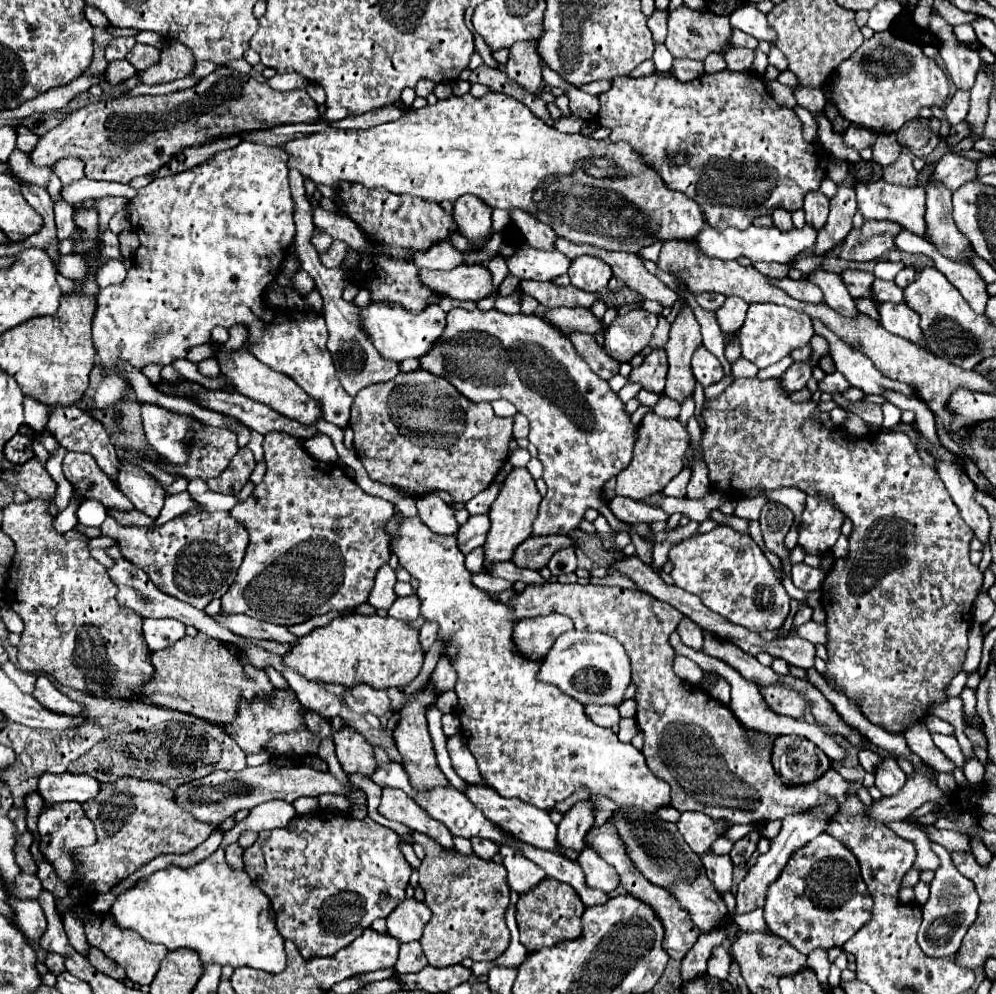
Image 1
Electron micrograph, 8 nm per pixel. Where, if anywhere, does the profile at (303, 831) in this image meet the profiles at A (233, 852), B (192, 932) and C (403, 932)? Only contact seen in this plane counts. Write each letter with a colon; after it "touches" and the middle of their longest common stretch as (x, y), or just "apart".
A: touches (241, 859)
B: touches (269, 900)
C: touches (394, 908)

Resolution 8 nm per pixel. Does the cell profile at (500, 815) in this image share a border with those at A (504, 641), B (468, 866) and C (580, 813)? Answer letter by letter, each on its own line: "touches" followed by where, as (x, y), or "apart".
A: touches (517, 798)
B: apart
C: touches (563, 845)

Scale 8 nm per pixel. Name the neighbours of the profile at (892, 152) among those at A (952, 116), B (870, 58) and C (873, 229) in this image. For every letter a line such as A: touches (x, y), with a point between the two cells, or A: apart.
A: apart
B: touches (886, 132)
C: apart

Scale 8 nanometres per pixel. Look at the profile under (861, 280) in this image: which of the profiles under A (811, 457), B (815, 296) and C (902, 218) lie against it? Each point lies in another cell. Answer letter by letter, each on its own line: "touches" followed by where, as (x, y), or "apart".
A: apart
B: apart
C: apart

